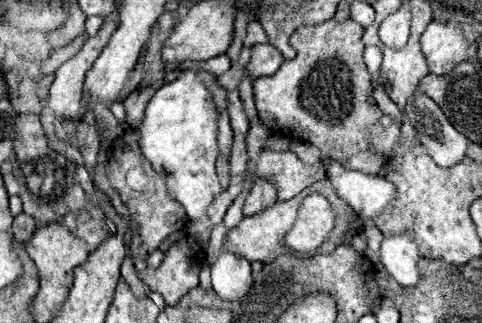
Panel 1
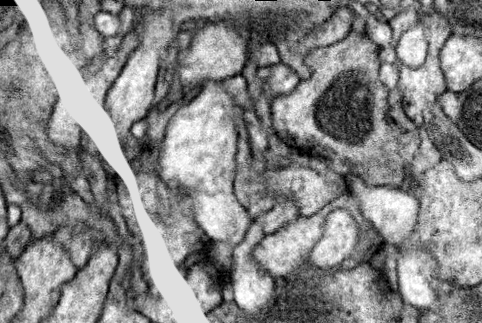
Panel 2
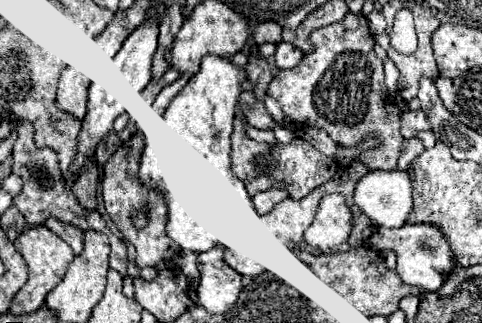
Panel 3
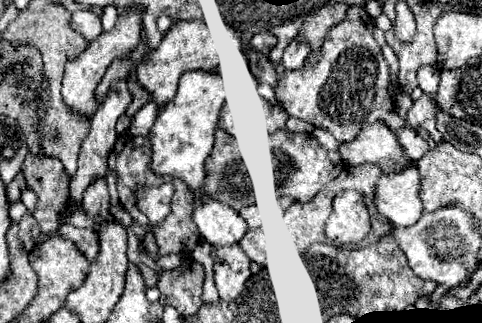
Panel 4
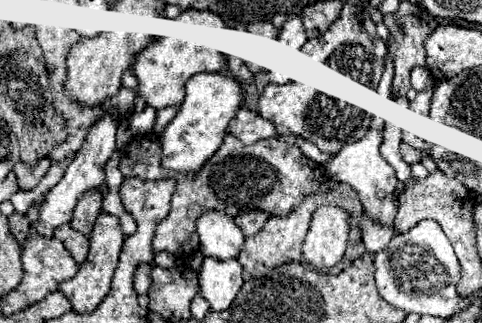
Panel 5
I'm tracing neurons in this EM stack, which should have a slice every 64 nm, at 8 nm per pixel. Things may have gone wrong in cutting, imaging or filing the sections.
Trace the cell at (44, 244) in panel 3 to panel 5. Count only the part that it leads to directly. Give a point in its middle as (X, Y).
(47, 262)

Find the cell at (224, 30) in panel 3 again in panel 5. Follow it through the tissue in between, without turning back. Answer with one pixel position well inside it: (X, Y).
(163, 68)

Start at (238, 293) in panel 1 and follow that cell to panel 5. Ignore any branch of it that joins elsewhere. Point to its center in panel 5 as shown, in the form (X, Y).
(220, 281)

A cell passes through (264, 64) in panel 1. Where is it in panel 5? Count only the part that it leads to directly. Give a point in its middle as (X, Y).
(292, 38)

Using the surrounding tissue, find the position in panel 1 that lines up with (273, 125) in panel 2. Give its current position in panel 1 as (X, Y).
(255, 106)

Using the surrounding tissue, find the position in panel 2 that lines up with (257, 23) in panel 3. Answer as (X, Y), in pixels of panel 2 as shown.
(254, 46)

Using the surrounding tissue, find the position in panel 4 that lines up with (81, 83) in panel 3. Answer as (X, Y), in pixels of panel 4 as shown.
(84, 88)

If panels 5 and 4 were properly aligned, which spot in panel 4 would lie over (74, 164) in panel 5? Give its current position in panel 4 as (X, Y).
(81, 162)

